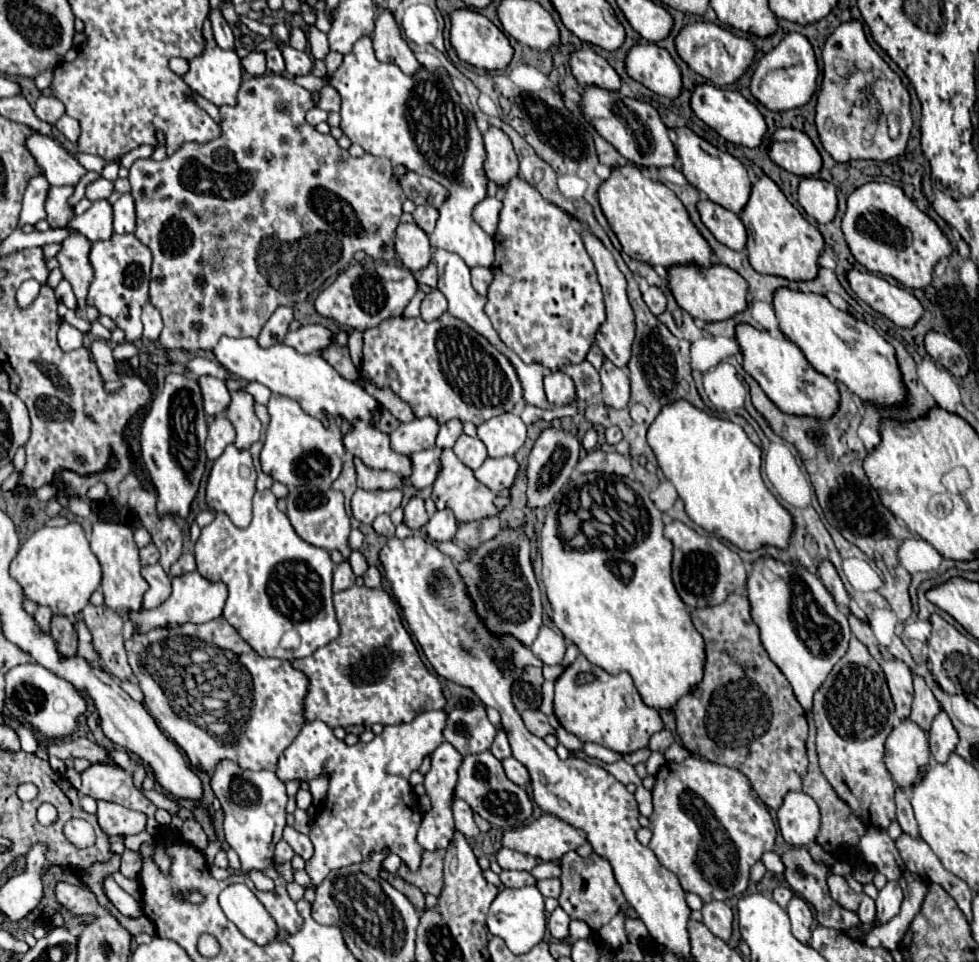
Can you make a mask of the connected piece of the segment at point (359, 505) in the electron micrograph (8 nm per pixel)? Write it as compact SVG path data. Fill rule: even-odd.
M358 488L352 496L352 516L362 524L372 524L378 514L392 512L402 502L402 490L362 490Z

